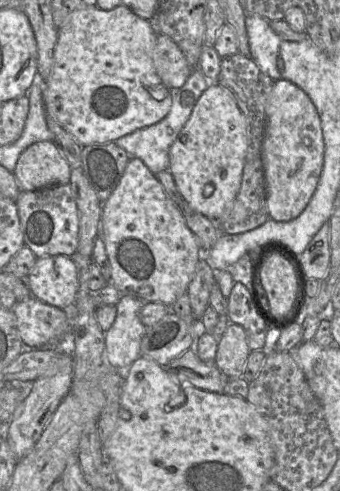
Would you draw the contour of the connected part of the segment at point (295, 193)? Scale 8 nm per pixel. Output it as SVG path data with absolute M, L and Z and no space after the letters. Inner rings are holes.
M274 80L265 111L262 163L269 218L288 222L308 205L318 185L324 163L321 121L308 95L288 80Z

